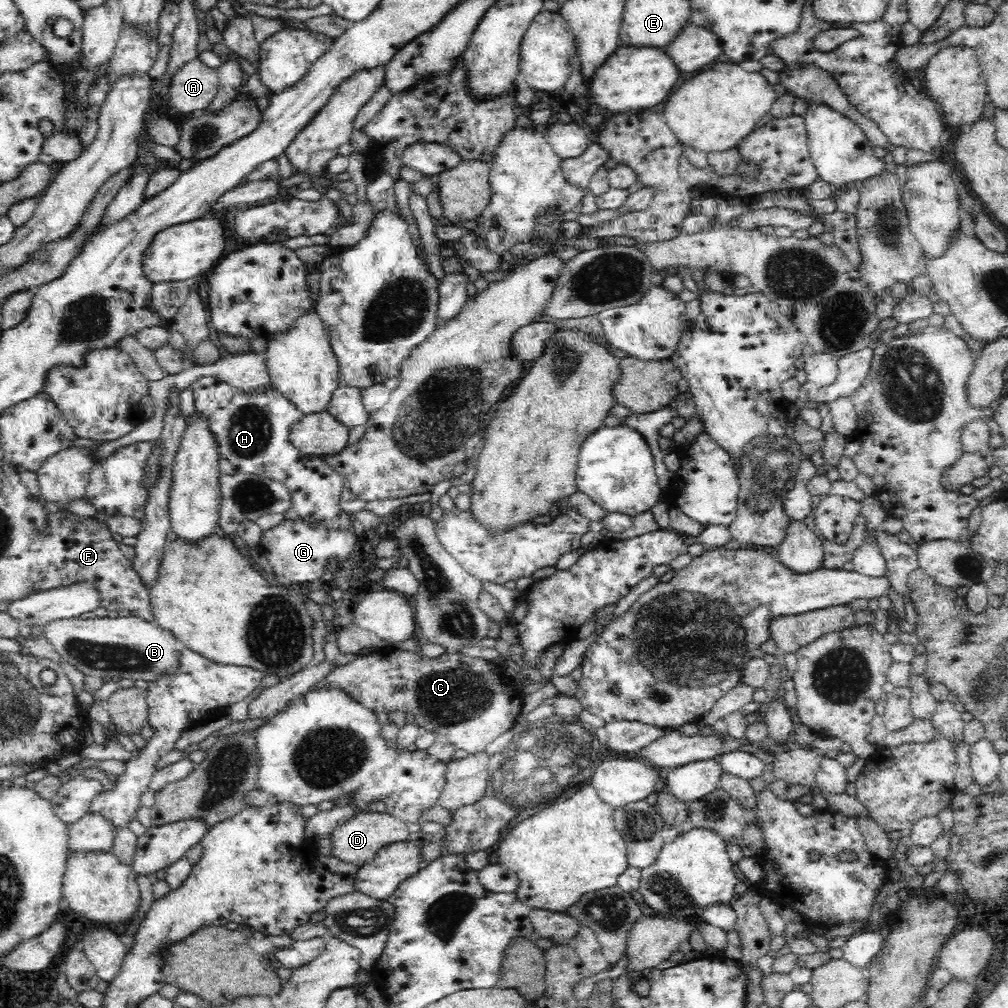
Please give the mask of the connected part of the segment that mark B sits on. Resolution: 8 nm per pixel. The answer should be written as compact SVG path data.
M128 613L111 614L106 617L95 617L82 619L67 618L48 622L43 626L44 638L51 642L54 650L61 656L63 662L69 662L76 666L86 676L102 678L106 682L112 680L132 679L146 680L162 678L162 676L176 676L179 665L180 649L185 646L169 630L164 630L155 622L144 620L138 613L131 615Z

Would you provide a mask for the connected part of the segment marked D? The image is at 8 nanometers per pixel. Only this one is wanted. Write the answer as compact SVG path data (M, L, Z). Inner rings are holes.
M358 812L331 834L331 855L358 867L370 862L383 846L408 841L407 823L388 813Z

